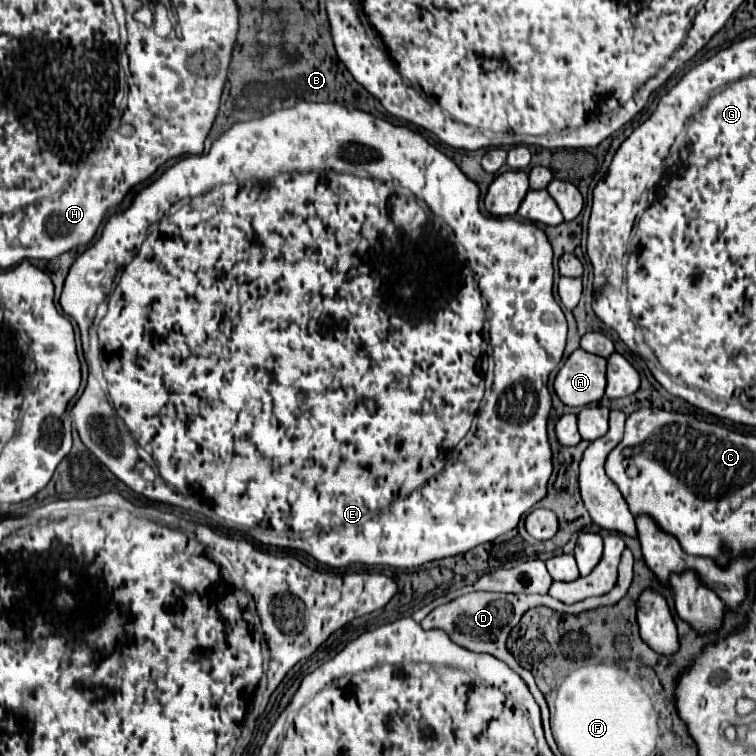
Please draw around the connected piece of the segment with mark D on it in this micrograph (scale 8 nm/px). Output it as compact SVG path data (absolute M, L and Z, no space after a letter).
M630 549L624 551L622 555L622 563L618 567L618 583L614 585L614 589L602 597L594 597L594 599L584 599L582 603L574 603L574 605L566 605L566 603L560 603L556 599L552 599L550 595L512 595L512 593L468 593L468 595L462 595L446 605L440 605L436 607L432 613L428 613L428 617L420 623L424 629L442 629L448 633L448 637L458 643L460 647L468 649L468 651L474 651L474 653L490 653L506 663L510 663L510 651L506 647L506 639L510 635L510 631L518 625L520 617L532 609L532 607L538 607L538 605L544 605L544 607L550 607L554 611L560 611L560 613L582 613L582 611L590 611L590 609L596 609L596 607L602 607L602 605L616 605L626 593L628 593L628 587L632 583L632 565L634 565L634 559L632 559L632 553Z

